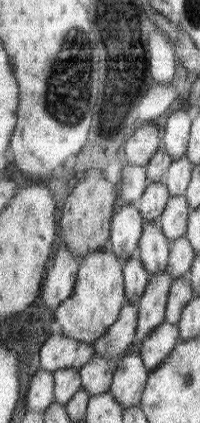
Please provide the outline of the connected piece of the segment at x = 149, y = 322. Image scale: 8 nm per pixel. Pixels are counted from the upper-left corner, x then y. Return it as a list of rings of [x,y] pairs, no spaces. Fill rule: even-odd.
[[[169,270],[155,273],[152,278],[149,290],[139,302],[141,311],[141,324],[139,324],[138,345],[146,340],[157,327],[165,324],[168,314],[169,300],[176,278]]]

